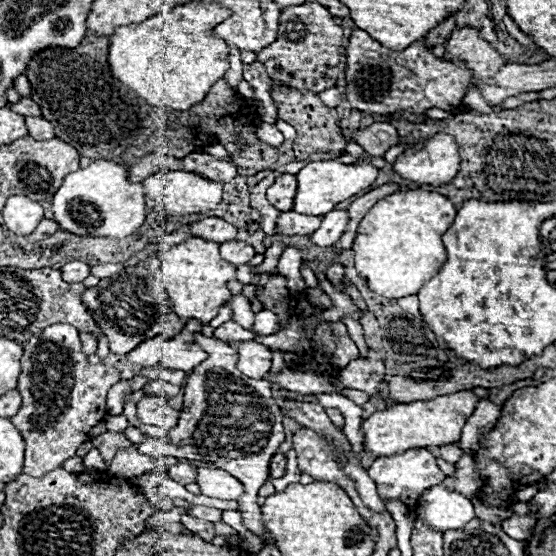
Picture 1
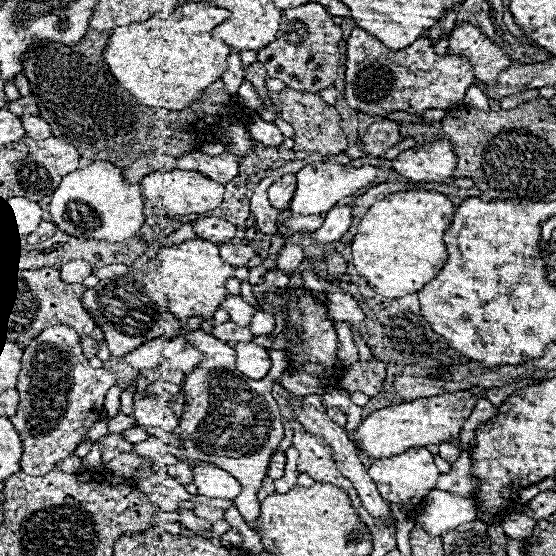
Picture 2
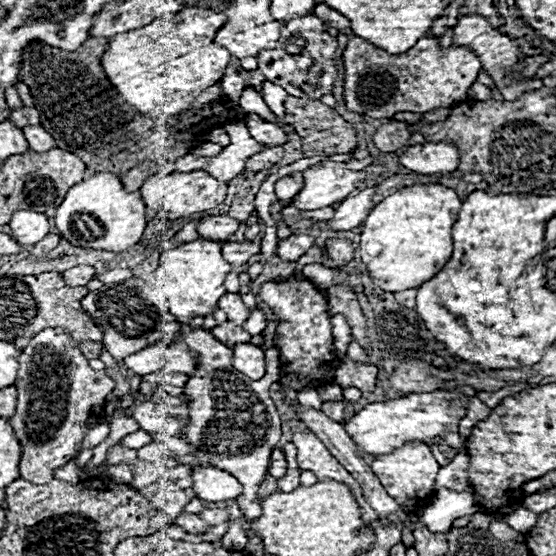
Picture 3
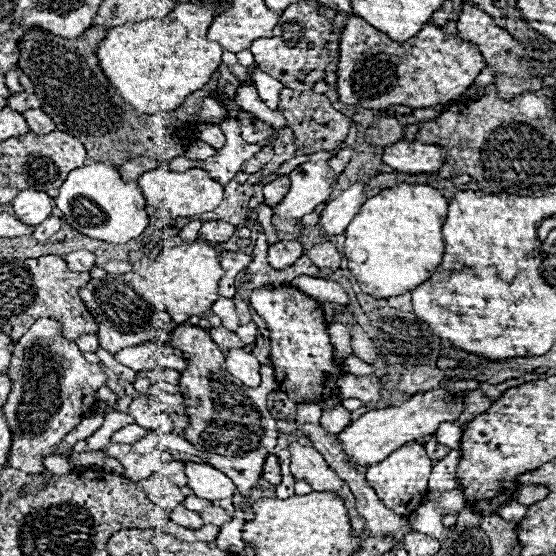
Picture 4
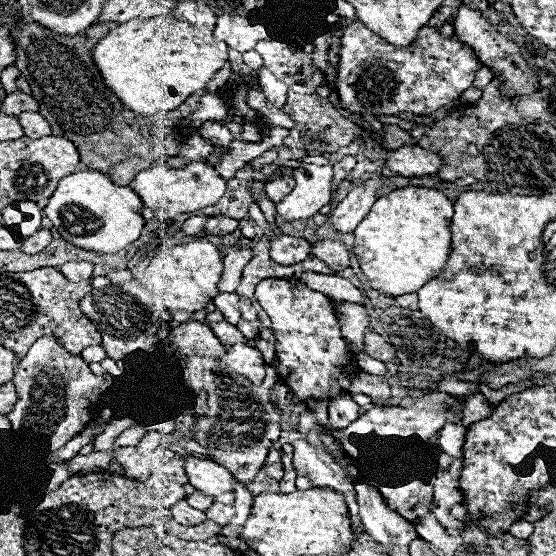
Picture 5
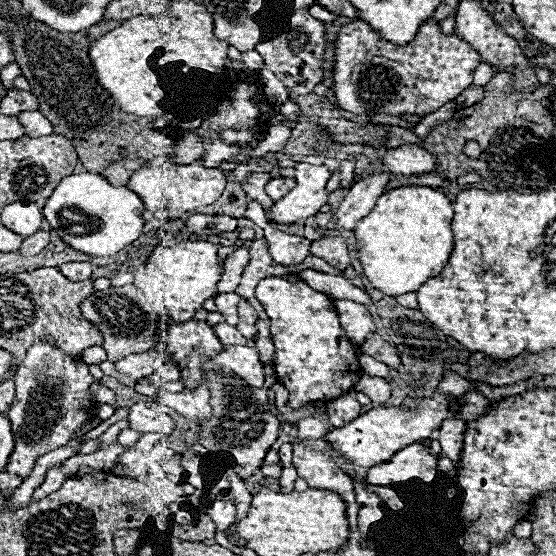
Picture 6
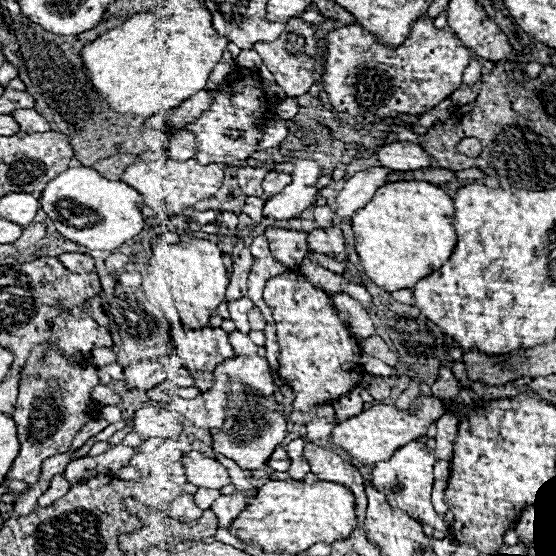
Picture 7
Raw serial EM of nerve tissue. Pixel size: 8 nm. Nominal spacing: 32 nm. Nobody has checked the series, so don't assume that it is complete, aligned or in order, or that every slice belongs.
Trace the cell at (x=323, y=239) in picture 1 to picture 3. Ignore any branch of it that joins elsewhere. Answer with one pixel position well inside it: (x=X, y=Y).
(x=355, y=210)

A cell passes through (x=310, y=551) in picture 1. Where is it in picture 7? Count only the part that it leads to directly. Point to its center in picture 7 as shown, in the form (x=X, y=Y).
(x=290, y=517)

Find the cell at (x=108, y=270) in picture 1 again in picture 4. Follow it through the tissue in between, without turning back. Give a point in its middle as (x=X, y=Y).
(x=119, y=267)

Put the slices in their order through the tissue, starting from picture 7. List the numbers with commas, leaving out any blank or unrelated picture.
7, 6, 5, 4, 3, 2, 1

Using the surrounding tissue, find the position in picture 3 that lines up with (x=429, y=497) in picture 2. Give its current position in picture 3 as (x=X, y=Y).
(x=432, y=490)

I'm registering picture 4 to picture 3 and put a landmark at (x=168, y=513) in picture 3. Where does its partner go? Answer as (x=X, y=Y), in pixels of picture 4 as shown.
(x=164, y=508)

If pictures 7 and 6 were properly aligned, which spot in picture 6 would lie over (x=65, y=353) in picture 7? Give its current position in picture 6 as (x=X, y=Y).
(x=60, y=355)

